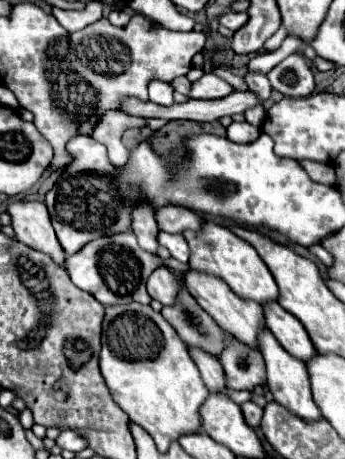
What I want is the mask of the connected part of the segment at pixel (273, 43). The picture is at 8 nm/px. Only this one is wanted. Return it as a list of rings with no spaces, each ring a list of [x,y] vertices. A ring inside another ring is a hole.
[[[280,28],[272,38],[268,38],[266,40],[266,44],[264,44],[264,52],[270,52],[270,50],[278,50],[280,48],[280,44],[282,44],[282,40],[288,36],[288,32],[286,32],[286,28]]]

